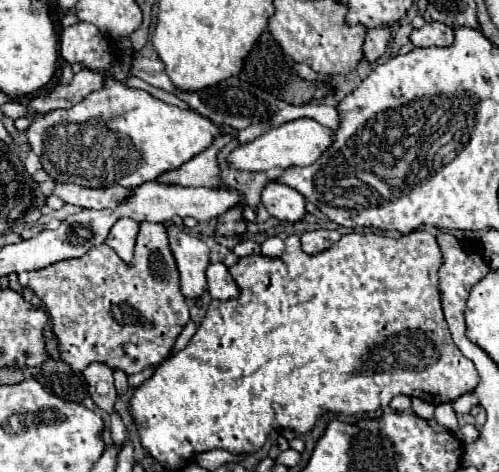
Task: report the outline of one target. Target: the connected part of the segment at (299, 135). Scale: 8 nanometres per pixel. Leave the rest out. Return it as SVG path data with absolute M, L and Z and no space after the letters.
M299 118L291 120L287 124L281 124L277 128L267 130L265 134L257 136L255 140L237 146L229 156L227 162L235 170L271 170L271 168L289 168L289 166L311 166L333 142L333 130L321 126L319 122L311 118Z

